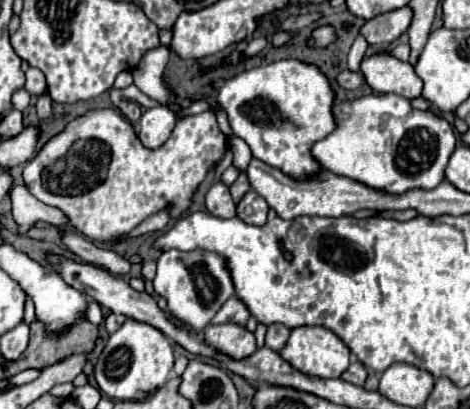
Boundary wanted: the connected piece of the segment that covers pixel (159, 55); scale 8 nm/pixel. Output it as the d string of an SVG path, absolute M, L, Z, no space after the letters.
M165 46L149 50L143 56L143 60L139 62L139 66L133 70L133 78L135 78L135 86L143 94L147 94L151 100L157 100L159 104L169 106L171 98L169 98L169 92L161 80L167 60L169 60L169 50Z

